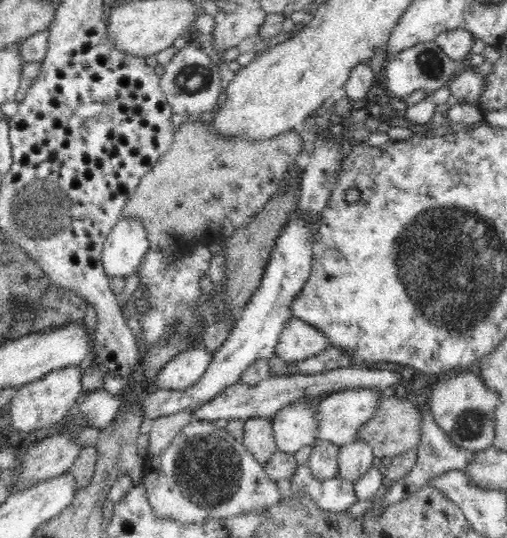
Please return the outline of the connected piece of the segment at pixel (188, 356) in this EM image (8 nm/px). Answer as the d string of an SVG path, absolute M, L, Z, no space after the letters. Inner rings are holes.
M203 344L175 355L164 365L154 379L154 389L184 390L195 385L207 371L214 354L210 354Z

